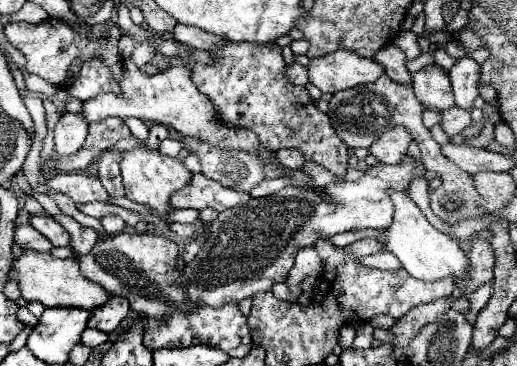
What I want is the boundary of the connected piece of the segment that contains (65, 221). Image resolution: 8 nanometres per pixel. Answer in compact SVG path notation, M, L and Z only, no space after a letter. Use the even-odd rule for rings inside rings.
M42 194L42 198L36 198L36 200L38 200L38 202L44 206L44 210L46 210L60 226L64 226L66 232L72 236L72 242L70 242L68 246L74 250L74 254L84 256L84 254L88 254L88 252L94 248L94 244L98 242L98 234L96 234L92 228L84 228L84 226L80 226L72 216L64 214L64 212L56 206L56 202L54 202L50 196Z

